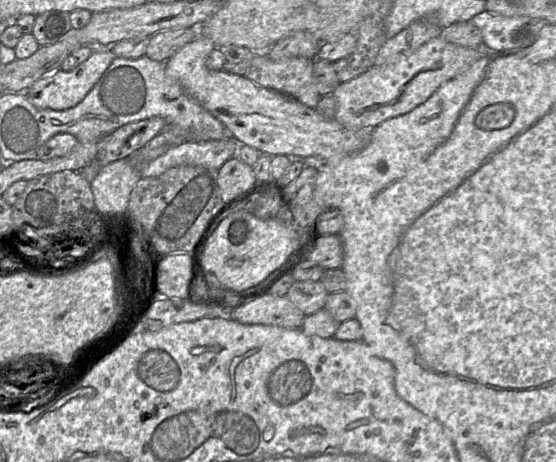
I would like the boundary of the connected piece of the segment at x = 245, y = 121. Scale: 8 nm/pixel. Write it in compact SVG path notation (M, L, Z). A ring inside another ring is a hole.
M200 34L194 41L184 45L165 61L165 73L177 80L192 98L218 119L238 143L244 143L271 156L315 157L321 160L321 165L329 160L340 160L358 152L368 144L374 127L363 127L359 130L347 129L335 118L324 118L315 108L302 104L294 97L262 87L242 75L227 73L222 69L218 71L208 69L206 58L214 47L209 37Z

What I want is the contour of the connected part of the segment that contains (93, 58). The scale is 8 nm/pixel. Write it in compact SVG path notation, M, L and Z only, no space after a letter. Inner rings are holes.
M110 47L94 48L91 56L83 63L76 66L71 71L58 69L55 72L36 80L25 91L25 94L30 103L37 108L57 111L72 108L84 99L115 58L116 56Z

